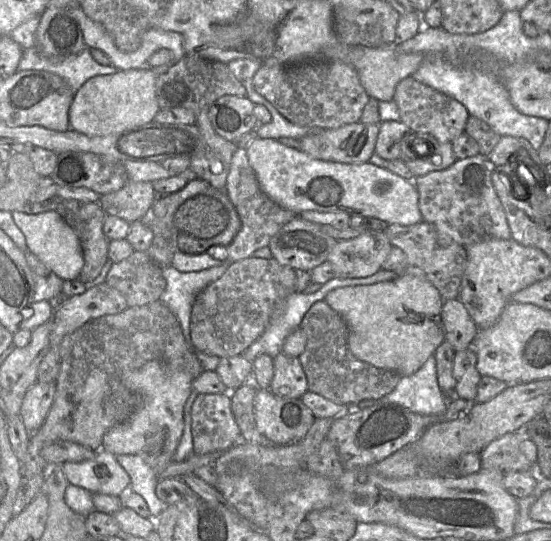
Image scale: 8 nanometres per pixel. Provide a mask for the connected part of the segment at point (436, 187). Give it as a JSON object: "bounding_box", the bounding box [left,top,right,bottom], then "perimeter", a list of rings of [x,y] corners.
{"bounding_box":[413,154,512,248],"perimeter":[[[478,154],[457,159],[450,167],[418,176],[413,182],[419,192],[422,221],[436,227],[441,245],[456,242],[467,248],[488,239],[512,238],[504,207],[492,182],[489,156]]]}

